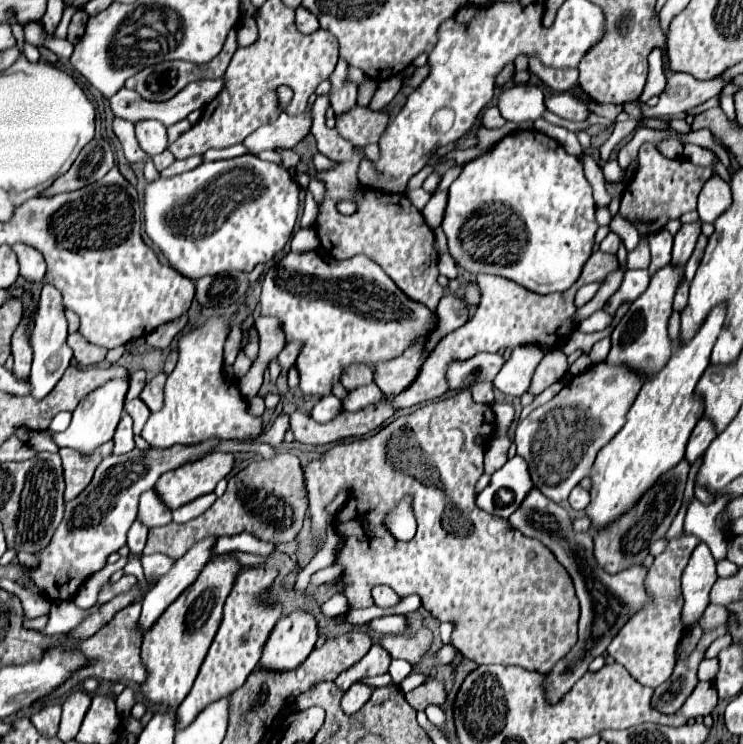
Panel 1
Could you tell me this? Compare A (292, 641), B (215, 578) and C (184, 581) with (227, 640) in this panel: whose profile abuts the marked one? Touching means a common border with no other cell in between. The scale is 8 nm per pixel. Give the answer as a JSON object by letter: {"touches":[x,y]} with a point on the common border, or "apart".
{"A":{"touches":[265,642]},"B":{"touches":[212,640]},"C":"apart"}

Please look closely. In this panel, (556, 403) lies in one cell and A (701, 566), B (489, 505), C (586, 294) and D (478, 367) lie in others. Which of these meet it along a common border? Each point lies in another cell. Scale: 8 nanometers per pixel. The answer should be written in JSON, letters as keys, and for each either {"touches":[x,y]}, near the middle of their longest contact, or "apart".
{"A":"apart","B":{"touches":[527,468]},"C":"apart","D":"apart"}

